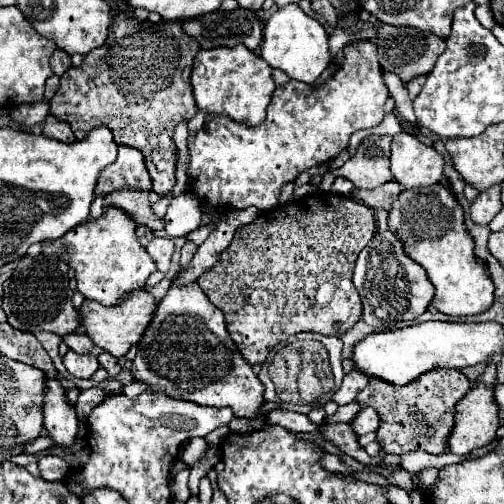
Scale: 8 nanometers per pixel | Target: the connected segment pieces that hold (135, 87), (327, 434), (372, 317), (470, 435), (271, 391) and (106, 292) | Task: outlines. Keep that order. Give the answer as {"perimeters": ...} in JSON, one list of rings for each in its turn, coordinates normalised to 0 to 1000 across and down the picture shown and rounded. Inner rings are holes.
{"perimeters":[[[[234,28],[234,32],[226,32],[226,40],[222,40],[222,48],[218,48],[218,67],[214,67],[214,75],[210,75],[210,87],[198,91],[198,95],[190,95],[190,99],[183,99],[179,107],[171,107],[159,135],[139,135],[139,139],[119,155],[119,175],[115,175],[115,183],[107,187],[107,194],[99,198],[99,226],[111,230],[115,238],[139,242],[139,250],[143,250],[143,258],[147,258],[147,270],[151,270],[155,278],[171,274],[171,266],[175,266],[187,250],[198,250],[198,246],[214,250],[214,254],[222,258],[222,266],[226,266],[230,286],[246,286],[246,290],[274,294],[274,298],[286,306],[286,313],[290,313],[290,333],[294,333],[298,353],[302,353],[302,361],[306,361],[306,373],[302,373],[302,377],[313,381],[317,389],[325,389],[325,385],[333,385],[333,381],[341,377],[341,369],[345,369],[345,361],[349,361],[349,290],[345,290],[345,278],[341,278],[345,254],[349,254],[357,242],[365,242],[365,238],[381,238],[385,226],[389,226],[389,218],[393,218],[393,214],[389,214],[389,202],[385,202],[385,190],[381,190],[381,171],[377,171],[377,139],[381,139],[381,123],[385,123],[393,99],[397,99],[393,79],[389,79],[385,71],[365,67],[361,44],[329,44],[329,40],[321,40],[321,44],[313,44],[313,48],[302,48],[302,44],[294,44],[294,40],[290,40],[290,44],[278,44],[278,40],[270,40],[270,36]],[[226,103],[230,103],[230,107],[242,103],[242,111],[238,111],[242,135],[234,135],[234,123],[230,123],[230,115],[226,115]]],[[[651,841],[651,849],[631,849],[631,857],[647,873],[655,873],[663,885],[671,885],[683,901],[706,909],[718,921],[744,923],[766,905],[766,899],[752,897],[750,903],[734,907],[722,893],[714,893],[710,869],[706,869],[706,861],[698,857],[698,849],[690,841]]],[[[746,460],[714,500],[702,532],[702,567],[718,595],[718,635],[742,651],[774,651],[798,635],[829,631],[861,591],[861,567],[841,532],[821,520],[782,460]]],[[[944,766],[937,770],[917,794],[905,802],[905,821],[901,821],[901,849],[889,865],[889,897],[925,905],[944,889],[956,889],[972,881],[984,869],[984,853],[992,849],[992,829],[988,829],[988,806],[976,786],[976,766]]],[[[520,726],[518,736],[514,740],[514,752],[518,754],[518,758],[522,760],[526,768],[526,776],[524,776],[526,794],[538,796],[538,798],[550,796],[550,800],[554,800],[554,792],[548,782],[546,766],[532,744],[530,726]]],[[[214,409],[194,437],[171,437],[135,456],[123,472],[83,480],[83,504],[115,512],[147,532],[155,579],[198,603],[230,603],[242,583],[286,571],[290,552],[310,536],[306,516],[270,472],[270,437],[230,409]]]]}

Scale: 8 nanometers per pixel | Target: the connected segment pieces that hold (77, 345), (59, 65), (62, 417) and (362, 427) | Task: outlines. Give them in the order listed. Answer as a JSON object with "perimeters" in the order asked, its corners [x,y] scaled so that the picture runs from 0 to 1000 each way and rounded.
{"perimeters":[[[[131,663],[123,671],[139,694],[155,698],[155,702],[183,702],[183,706],[198,706],[202,694],[194,687],[187,687],[171,663]]],[[[111,99],[111,103],[103,107],[103,115],[99,115],[99,135],[103,135],[103,143],[107,143],[111,151],[123,151],[123,147],[139,135],[139,111],[127,107],[123,99]]],[[[99,754],[91,758],[91,802],[87,802],[87,849],[95,853],[95,869],[107,873],[111,885],[119,889],[143,889],[147,877],[151,877],[151,865],[155,865],[155,829],[151,829],[151,817],[147,810],[127,794],[127,770],[115,754]]],[[[718,810],[710,817],[710,825],[702,829],[702,857],[710,865],[722,865],[730,857],[746,857],[750,845],[754,845],[754,825],[738,810]]]]}

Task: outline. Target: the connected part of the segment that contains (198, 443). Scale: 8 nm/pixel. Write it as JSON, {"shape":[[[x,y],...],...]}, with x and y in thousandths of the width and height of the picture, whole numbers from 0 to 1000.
{"shape":[[[381,869],[369,885],[365,885],[365,893],[361,893],[361,901],[357,901],[357,913],[365,917],[365,921],[373,921],[373,925],[385,925],[385,921],[393,921],[405,905],[409,905],[409,897],[413,897],[413,877],[405,873],[405,869]]]}

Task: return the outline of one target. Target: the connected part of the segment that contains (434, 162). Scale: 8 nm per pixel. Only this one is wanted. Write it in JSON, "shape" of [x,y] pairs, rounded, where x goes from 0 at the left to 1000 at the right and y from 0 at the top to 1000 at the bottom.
{"shape":[[[794,262],[778,278],[774,337],[798,373],[861,369],[877,353],[881,313],[857,290],[841,290],[817,266]]]}

